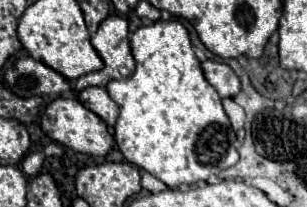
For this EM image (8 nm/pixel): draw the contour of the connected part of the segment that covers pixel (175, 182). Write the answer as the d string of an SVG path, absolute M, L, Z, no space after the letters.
M157 20L149 26L141 26L131 36L131 50L137 62L133 76L107 84L109 96L119 104L115 142L123 156L135 166L165 182L169 188L207 180L211 174L219 174L221 170L233 166L239 160L239 154L235 148L231 122L223 112L219 94L205 80L201 62L193 52L187 28L179 20Z

